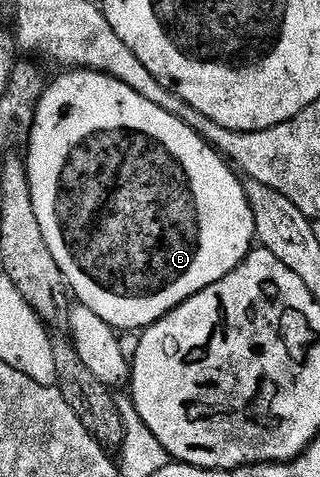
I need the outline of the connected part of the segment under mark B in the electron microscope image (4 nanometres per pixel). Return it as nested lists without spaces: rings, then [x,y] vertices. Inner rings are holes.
[[[74,68],[69,72],[62,72],[55,82],[53,79],[47,85],[46,91],[42,93],[40,104],[36,108],[36,120],[26,152],[24,161],[26,175],[32,188],[32,208],[36,208],[36,220],[40,220],[40,232],[44,232],[44,241],[48,244],[48,249],[52,251],[52,260],[60,264],[60,272],[66,277],[66,285],[72,291],[73,297],[81,305],[92,308],[92,312],[100,316],[100,320],[104,320],[119,332],[125,332],[125,330],[141,332],[147,326],[153,326],[165,314],[177,308],[180,303],[196,296],[204,288],[216,284],[216,280],[228,276],[228,272],[235,270],[255,245],[252,208],[248,204],[243,179],[235,173],[231,163],[197,131],[188,124],[184,124],[184,120],[152,104],[152,100],[144,100],[144,96],[128,88],[126,82],[101,74],[99,70]]]

